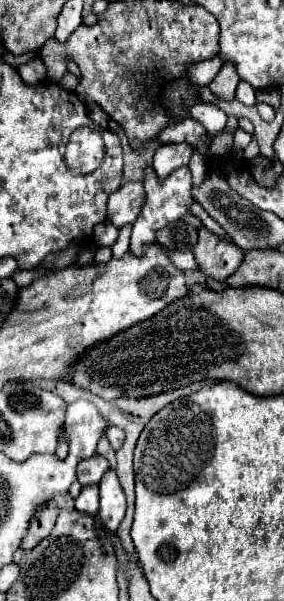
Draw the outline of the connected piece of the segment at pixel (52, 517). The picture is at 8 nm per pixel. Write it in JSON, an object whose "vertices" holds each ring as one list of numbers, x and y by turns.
{"vertices":[[60,493,60,495,52,497,52,501,48,501,48,505,44,509,40,509,40,513,36,513,36,517,32,517,32,525,28,527,28,533,22,537,22,543,20,543,22,549,28,551,34,545,38,545,44,537,50,535,64,503,66,503,66,509,74,509,74,499,70,497,70,493]]}

